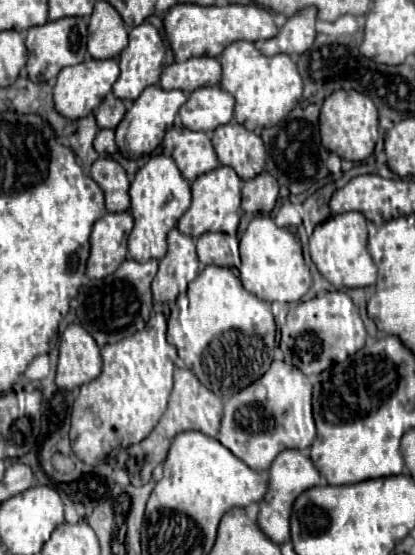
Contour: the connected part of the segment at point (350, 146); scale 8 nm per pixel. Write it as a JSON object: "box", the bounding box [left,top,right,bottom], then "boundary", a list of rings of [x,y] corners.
{"box":[319,90,379,162],"boundary":[[[335,90],[331,96],[325,98],[321,106],[321,116],[319,116],[319,134],[321,134],[321,144],[335,152],[343,160],[359,162],[365,160],[367,156],[373,154],[375,140],[377,140],[377,130],[379,130],[379,120],[377,120],[377,108],[373,100],[365,94],[359,94],[355,90]]]}

